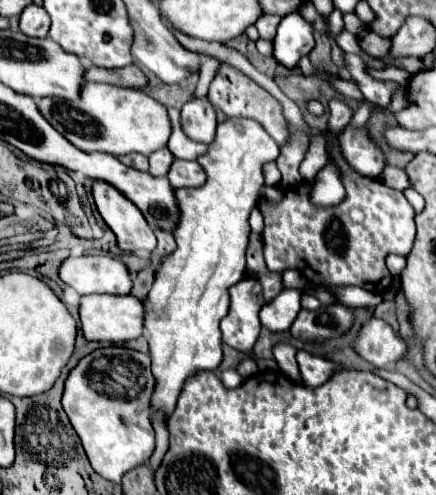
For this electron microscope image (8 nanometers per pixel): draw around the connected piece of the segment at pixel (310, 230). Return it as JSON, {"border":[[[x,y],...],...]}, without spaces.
{"border":[[[330,99],[328,115],[328,133],[334,135],[332,161],[340,169],[346,199],[338,207],[316,207],[310,201],[312,181],[304,181],[298,187],[284,191],[284,197],[278,203],[262,195],[258,209],[264,215],[262,241],[266,267],[271,272],[298,269],[312,285],[326,291],[330,291],[330,287],[356,285],[372,293],[384,293],[392,283],[386,257],[390,253],[410,253],[416,235],[416,213],[404,199],[402,191],[390,189],[378,179],[358,175],[346,159],[342,159],[338,135],[354,115],[352,107],[342,99]]]}

